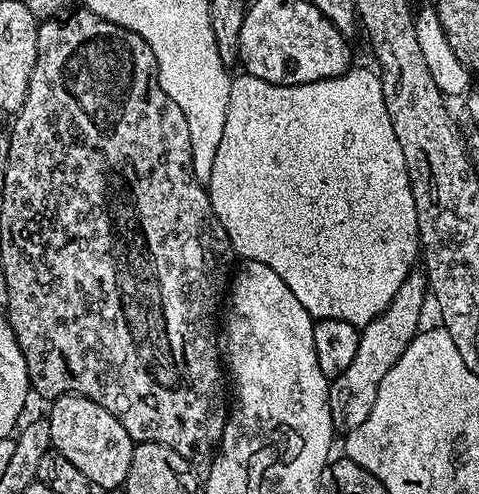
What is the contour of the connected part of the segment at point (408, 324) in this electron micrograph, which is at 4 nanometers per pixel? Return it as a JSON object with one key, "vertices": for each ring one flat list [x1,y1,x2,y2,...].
{"vertices":[[411,271,404,283,396,286,388,307,374,315,366,326,361,326,356,359,352,359,351,365,330,381,328,407,332,411,334,428,339,434,349,434,351,429,360,427,360,423,368,419,376,404,376,391,380,391,384,379,397,366,400,355,404,355,406,348,414,344,415,337,419,336,418,324,422,321,422,308,426,301,428,286,425,272]]}

